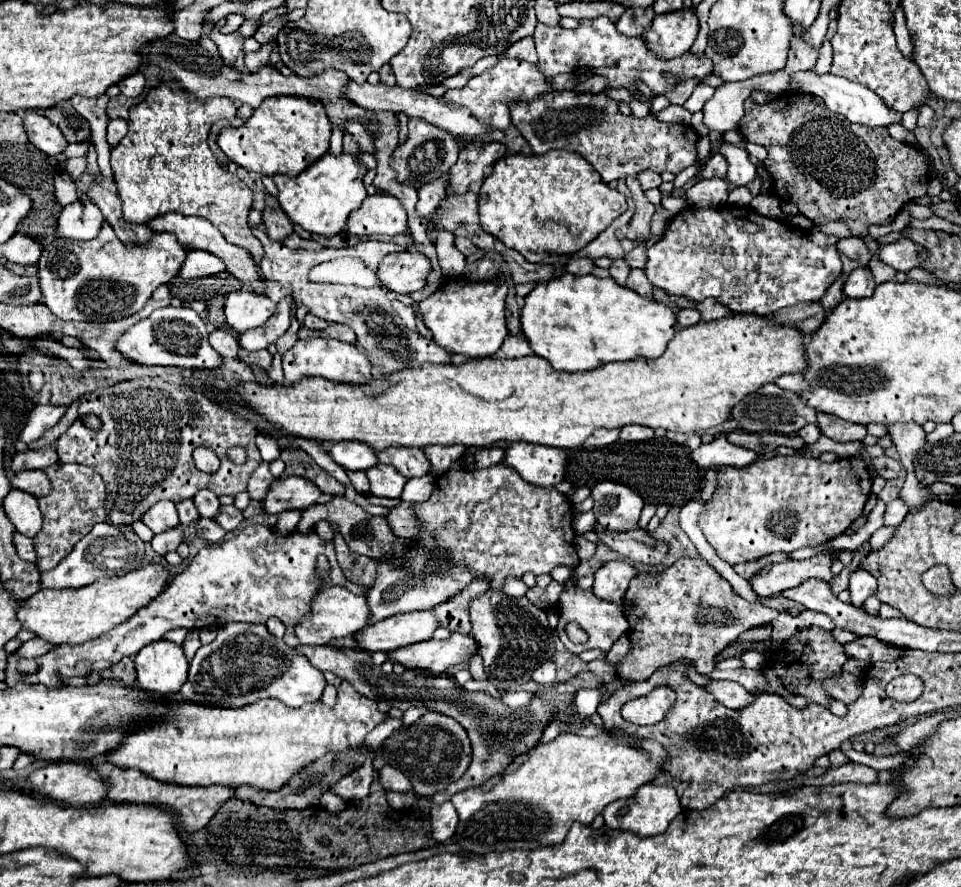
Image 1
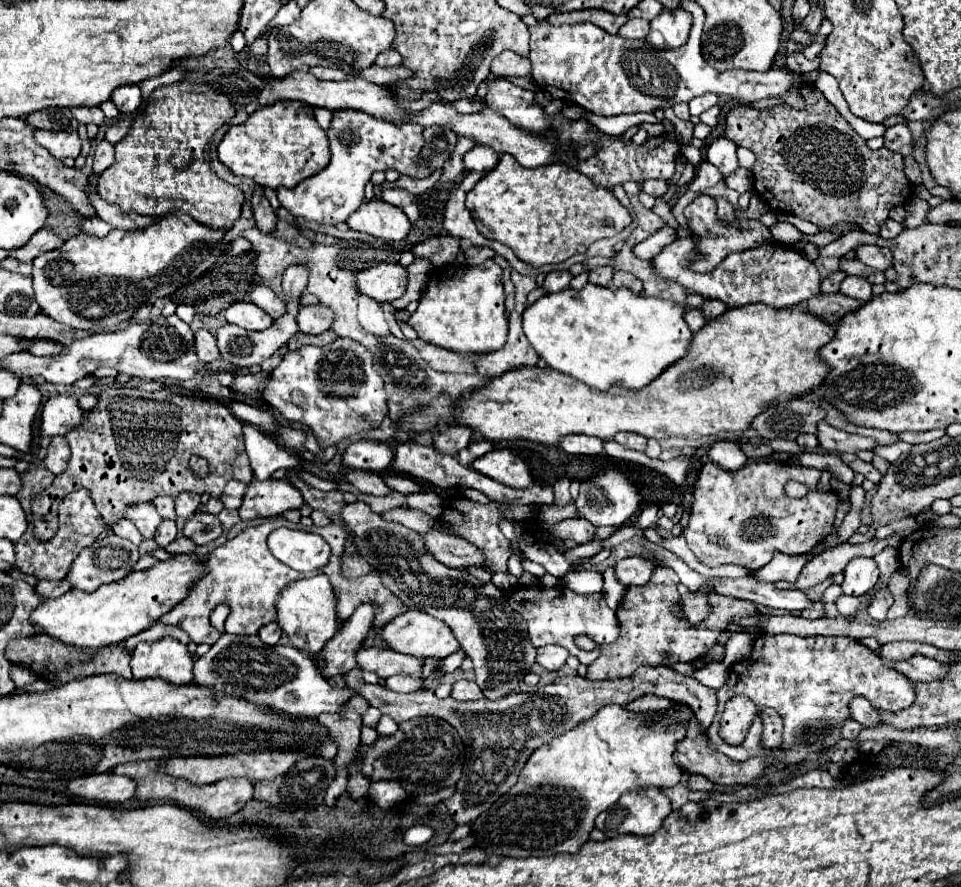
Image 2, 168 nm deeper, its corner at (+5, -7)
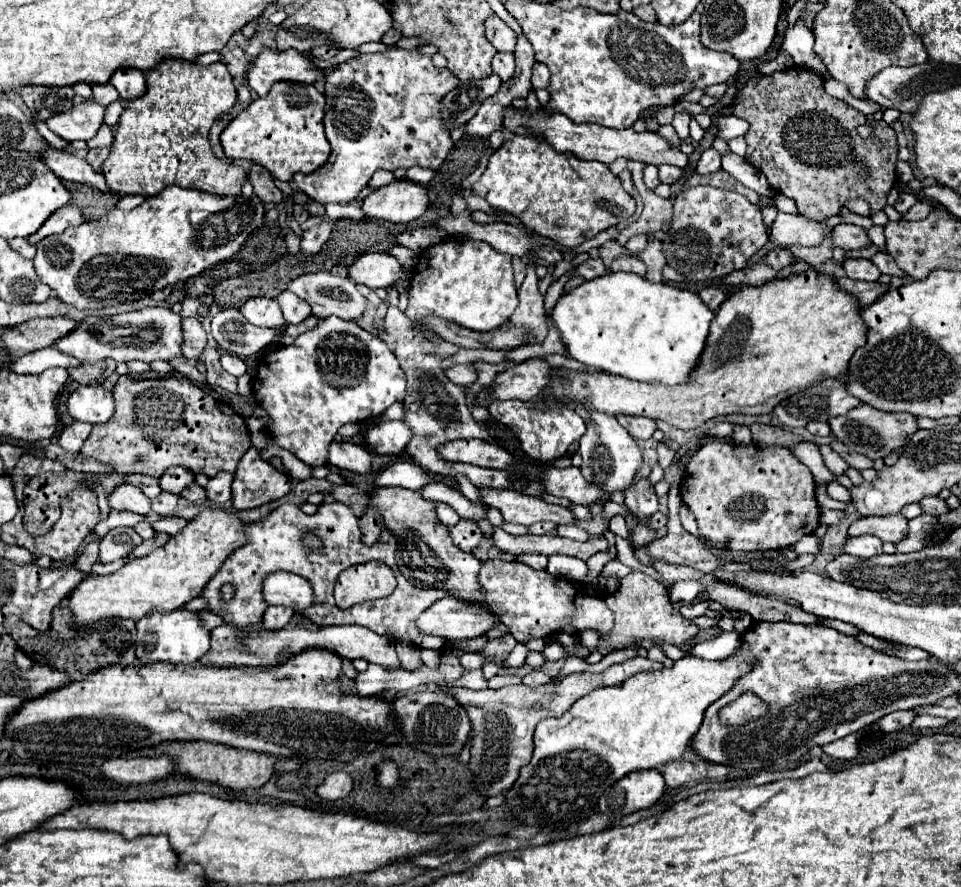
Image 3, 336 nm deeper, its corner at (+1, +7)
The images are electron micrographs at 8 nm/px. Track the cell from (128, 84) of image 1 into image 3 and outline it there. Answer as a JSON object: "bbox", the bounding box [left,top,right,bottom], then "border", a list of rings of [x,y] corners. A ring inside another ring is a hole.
{"bbox":[111,68,145,100],"border":[[[119,68],[119,72],[111,76],[111,84],[119,90],[123,100],[135,100],[145,92],[145,74],[137,68]]]}

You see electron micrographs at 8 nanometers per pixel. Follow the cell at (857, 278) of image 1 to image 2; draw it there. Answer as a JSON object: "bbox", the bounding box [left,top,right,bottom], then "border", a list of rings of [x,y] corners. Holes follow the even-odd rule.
{"bbox":[841,276,871,302],"border":[[[847,276],[841,282],[841,294],[855,298],[859,302],[867,302],[871,298],[871,284],[859,276]]]}

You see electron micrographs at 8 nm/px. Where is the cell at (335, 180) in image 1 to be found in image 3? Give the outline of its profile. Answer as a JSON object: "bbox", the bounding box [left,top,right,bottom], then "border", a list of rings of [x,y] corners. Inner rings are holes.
{"bbox":[293,48,459,204],"border":[[[393,48],[393,50],[385,50],[385,52],[375,52],[375,54],[363,54],[363,56],[355,56],[347,62],[341,62],[341,64],[335,64],[333,66],[333,72],[325,74],[325,118],[323,118],[323,126],[325,126],[325,134],[327,134],[327,140],[331,144],[331,156],[327,160],[325,166],[317,168],[315,172],[311,174],[295,174],[293,178],[293,184],[305,192],[309,198],[321,202],[321,204],[329,204],[329,202],[339,202],[339,204],[347,204],[347,202],[353,202],[357,198],[357,194],[369,184],[371,176],[375,170],[383,168],[383,170],[397,170],[397,168],[411,168],[411,166],[423,166],[423,168],[441,168],[441,164],[445,162],[449,150],[453,148],[453,140],[451,140],[451,130],[443,124],[443,118],[439,116],[441,112],[441,102],[443,102],[443,96],[447,92],[451,92],[453,88],[459,86],[459,78],[449,70],[449,68],[437,68],[431,60],[431,56],[425,56],[421,54],[417,48],[413,50],[401,50],[401,48]]]}

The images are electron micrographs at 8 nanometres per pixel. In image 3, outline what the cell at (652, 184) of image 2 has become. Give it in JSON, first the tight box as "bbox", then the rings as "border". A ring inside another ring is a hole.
{"bbox":[659,166,681,184],"border":[[[659,166],[659,178],[661,178],[661,182],[671,184],[671,182],[679,180],[679,176],[681,176],[681,168],[675,168],[675,166]]]}

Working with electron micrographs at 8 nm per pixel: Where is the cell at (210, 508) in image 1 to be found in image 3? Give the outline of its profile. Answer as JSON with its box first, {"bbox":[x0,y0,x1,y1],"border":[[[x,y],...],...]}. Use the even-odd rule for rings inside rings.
{"bbox":[159,466,195,494],"border":[[[175,466],[175,468],[169,468],[169,470],[159,478],[159,486],[161,486],[161,490],[165,490],[165,492],[181,494],[193,480],[195,480],[195,478],[193,478],[193,474],[191,474],[187,468]]]}

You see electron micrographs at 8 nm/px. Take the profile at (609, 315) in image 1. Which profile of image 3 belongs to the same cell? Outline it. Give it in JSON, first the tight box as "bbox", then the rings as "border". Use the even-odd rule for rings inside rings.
{"bbox":[551,272,715,384],"border":[[[607,272],[591,282],[583,282],[569,294],[561,296],[551,312],[551,318],[573,360],[593,368],[603,368],[607,374],[651,384],[685,384],[691,380],[691,372],[705,348],[713,316],[715,312],[709,310],[695,292],[669,284],[653,284],[627,272]]]}

